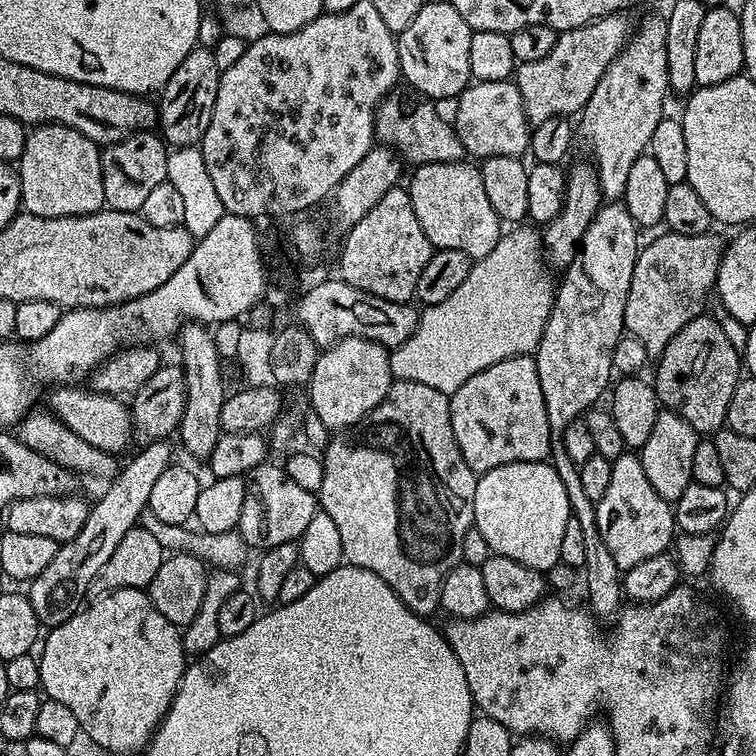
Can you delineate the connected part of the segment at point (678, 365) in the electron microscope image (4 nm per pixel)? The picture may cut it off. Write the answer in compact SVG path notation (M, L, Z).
M705 314L686 322L674 338L664 347L656 364L654 387L656 396L667 411L681 416L698 434L715 434L725 427L730 410L730 398L734 398L734 386L742 378L742 356L726 338L722 326L711 315Z

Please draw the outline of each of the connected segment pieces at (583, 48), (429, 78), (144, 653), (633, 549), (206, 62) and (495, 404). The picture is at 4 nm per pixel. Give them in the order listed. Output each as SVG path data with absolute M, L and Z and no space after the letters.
M624 14L604 16L600 20L591 20L588 24L561 32L554 42L554 50L550 50L546 58L538 58L538 62L526 62L517 67L514 73L514 83L518 86L518 94L522 94L522 106L526 110L529 125L541 124L546 122L546 118L555 116L572 118L584 111L586 102L590 102L590 94L594 94L594 86L598 86L602 74L606 74L606 66L614 62L616 55L628 43L630 24L628 28L626 17L627 15Z
M426 2L422 10L396 36L398 62L403 83L413 93L433 102L451 101L468 87L472 80L470 70L470 38L474 29L451 2L432 4Z
M119 588L93 599L43 637L38 659L43 695L67 706L74 718L78 718L81 733L89 736L95 747L105 748L109 754L147 749L148 741L172 705L186 667L181 629L158 614L154 602L142 588Z
M625 450L620 457L612 461L610 487L606 490L606 494L602 494L602 498L596 501L596 517L598 534L602 534L602 542L606 542L606 550L610 550L611 557L621 570L638 566L638 562L646 562L646 558L654 558L654 554L669 551L678 532L673 505L663 500L658 490L654 490L654 486L650 486L650 478L646 478L646 470L642 470L639 455L632 450Z
M197 46L182 58L182 66L174 70L170 82L162 89L160 104L158 100L158 132L165 144L172 148L199 145L206 134L206 126L210 126L210 114L214 114L221 71L218 62L214 62L211 47Z
M515 356L494 362L494 366L486 366L482 374L474 374L474 378L466 381L457 392L451 393L450 399L450 422L454 426L454 438L458 442L458 450L462 450L462 458L466 458L473 472L489 472L510 462L544 460L551 453L554 433L550 430L546 402L542 398L542 382L532 356Z

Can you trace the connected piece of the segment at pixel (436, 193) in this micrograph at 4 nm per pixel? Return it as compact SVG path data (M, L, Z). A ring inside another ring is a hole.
M455 160L419 165L406 187L414 214L418 214L418 222L433 249L462 250L462 254L477 261L490 254L500 241L502 221L498 214L494 214L494 206L490 206L486 198L479 167L468 163L472 162Z

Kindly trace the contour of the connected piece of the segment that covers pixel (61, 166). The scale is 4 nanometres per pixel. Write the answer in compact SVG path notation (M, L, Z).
M41 124L33 127L18 161L20 203L23 211L42 218L85 216L105 207L101 145L70 126Z

